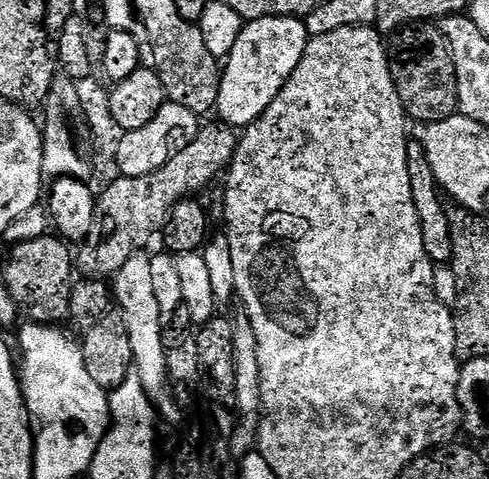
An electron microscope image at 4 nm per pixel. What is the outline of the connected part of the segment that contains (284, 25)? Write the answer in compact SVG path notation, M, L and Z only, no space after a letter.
M261 17L246 23L222 69L219 98L215 107L216 113L219 112L222 117L222 123L244 128L258 119L298 67L310 37L302 18Z

